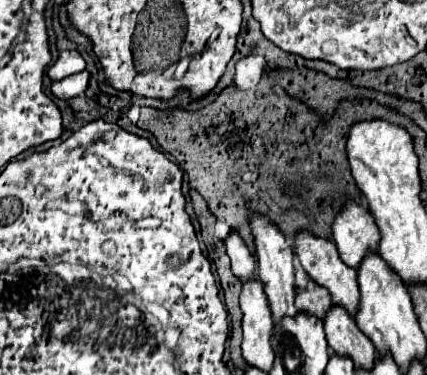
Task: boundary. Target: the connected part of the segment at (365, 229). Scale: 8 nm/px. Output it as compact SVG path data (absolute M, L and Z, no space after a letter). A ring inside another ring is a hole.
M347 202L333 222L333 240L341 260L357 270L371 250L379 250L379 228L361 204Z

